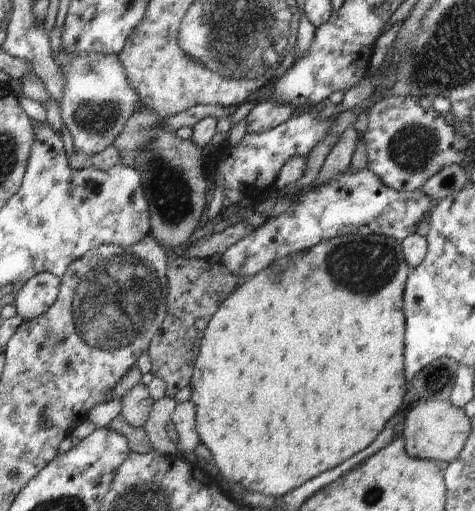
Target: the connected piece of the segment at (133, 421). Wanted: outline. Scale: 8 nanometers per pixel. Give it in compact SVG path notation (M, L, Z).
M138 383L121 398L121 416L134 428L142 428L149 419L154 401L149 395L147 385Z

